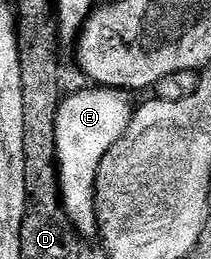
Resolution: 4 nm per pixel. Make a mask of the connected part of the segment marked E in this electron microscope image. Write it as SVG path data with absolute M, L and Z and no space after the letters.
M87 88L62 99L55 121L57 132L56 163L59 168L59 196L63 211L75 228L76 234L94 235L95 225L95 180L101 160L121 140L131 122L133 105L126 93L110 88Z

